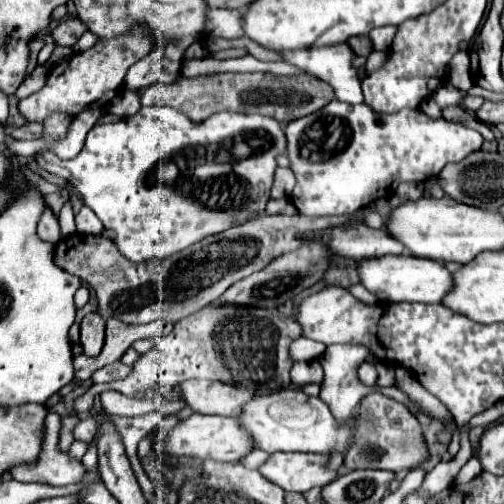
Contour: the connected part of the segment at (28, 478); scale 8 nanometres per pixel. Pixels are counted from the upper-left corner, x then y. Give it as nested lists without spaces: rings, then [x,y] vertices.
[[[49,413],[45,419],[45,437],[43,437],[43,453],[37,463],[27,467],[11,469],[15,481],[21,483],[49,483],[53,487],[65,487],[73,483],[81,483],[87,469],[79,459],[69,457],[67,451],[59,449],[59,433],[61,433],[61,415]]]

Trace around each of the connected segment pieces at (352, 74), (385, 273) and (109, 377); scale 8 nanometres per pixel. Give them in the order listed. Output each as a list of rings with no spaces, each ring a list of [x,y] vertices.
[[[337,43],[337,45],[329,45],[329,47],[307,47],[307,49],[297,49],[297,51],[277,51],[277,53],[281,55],[281,59],[285,63],[291,63],[291,65],[303,69],[305,73],[329,83],[337,91],[335,97],[339,101],[349,103],[349,105],[359,105],[363,101],[361,83],[357,79],[357,69],[351,67],[351,59],[355,55],[347,43]]]
[[[387,255],[361,261],[359,275],[363,287],[377,295],[383,303],[441,303],[441,299],[445,299],[445,295],[453,289],[453,273],[443,263],[415,255]]]
[[[117,361],[117,363],[105,365],[99,371],[95,371],[93,377],[91,377],[91,381],[93,383],[109,383],[109,381],[115,381],[115,379],[121,379],[121,377],[129,375],[131,373],[129,369],[131,369],[129,365],[123,365],[121,361]]]

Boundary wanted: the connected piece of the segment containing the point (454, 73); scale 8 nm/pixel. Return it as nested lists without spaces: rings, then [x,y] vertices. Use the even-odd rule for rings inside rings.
[[[459,51],[447,67],[446,78],[457,89],[469,91],[473,87],[470,73],[470,57],[467,51]]]

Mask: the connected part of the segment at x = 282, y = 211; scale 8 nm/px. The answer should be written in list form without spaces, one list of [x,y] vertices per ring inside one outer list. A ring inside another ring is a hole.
[[[270,199],[269,205],[267,205],[267,215],[295,215],[297,214],[297,208],[293,205],[290,199]]]

